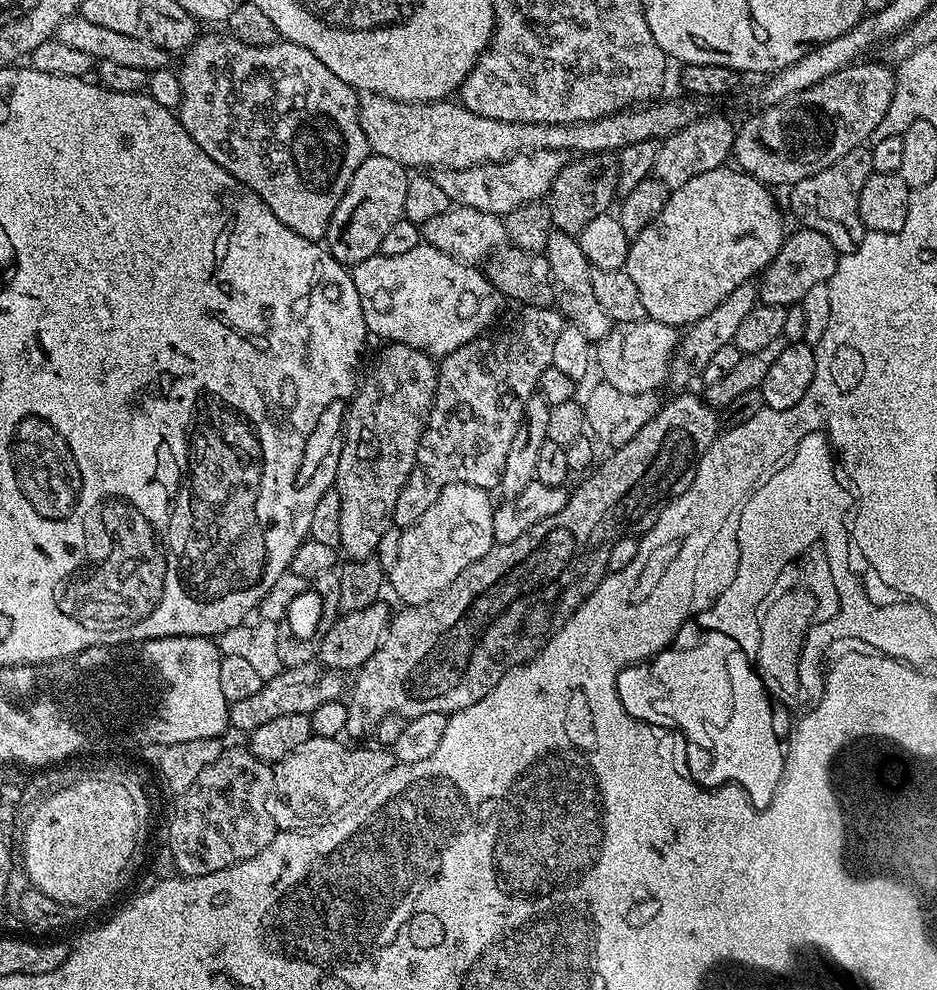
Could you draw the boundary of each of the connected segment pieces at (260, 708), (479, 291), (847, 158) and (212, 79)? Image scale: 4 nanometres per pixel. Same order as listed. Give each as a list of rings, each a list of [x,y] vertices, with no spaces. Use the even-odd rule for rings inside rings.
[[[319,662],[284,668],[276,676],[265,679],[260,689],[248,698],[229,704],[228,723],[233,729],[250,734],[255,728],[262,726],[262,722],[270,722],[270,718],[282,718],[282,714],[311,714],[318,710],[318,706],[322,706],[322,702],[339,700],[345,695],[344,680],[341,673],[326,668]]]
[[[423,242],[407,254],[371,256],[351,265],[350,271],[369,333],[373,337],[381,336],[384,342],[417,348],[433,358],[449,356],[458,350],[458,346],[466,346],[466,342],[485,335],[495,325],[492,323],[500,312],[502,293],[489,282],[479,267],[450,258],[450,254],[442,254],[442,250],[434,250],[434,246]]]
[[[861,146],[850,150],[850,154],[842,154],[842,158],[826,166],[826,170],[791,185],[789,192],[792,193],[788,200],[792,203],[793,214],[801,220],[799,223],[803,227],[826,234],[837,253],[853,251],[854,246],[866,238],[866,229],[858,214],[858,198],[862,194],[862,186],[866,186],[866,178],[870,178],[872,173],[871,147]]]
[[[200,34],[197,35],[191,48],[183,53],[182,59],[184,61],[181,62],[180,68],[178,67],[180,77],[178,119],[186,134],[190,134],[190,138],[194,138],[194,142],[198,142],[198,146],[202,146],[202,150],[206,150],[206,154],[210,154],[210,158],[218,162],[218,166],[234,174],[238,182],[250,186],[250,190],[254,190],[254,194],[258,194],[258,198],[262,198],[262,202],[266,202],[266,206],[274,210],[278,222],[290,226],[290,230],[294,230],[294,234],[302,234],[302,238],[323,241],[328,234],[328,223],[330,214],[334,214],[334,206],[338,206],[342,194],[346,194],[346,186],[350,186],[350,178],[354,178],[354,170],[358,170],[358,166],[362,166],[364,159],[370,155],[366,134],[362,134],[360,125],[360,100],[356,89],[342,82],[342,78],[337,78],[327,66],[322,66],[319,58],[314,58],[310,50],[287,42],[277,42],[270,46],[246,46],[246,42],[238,42],[233,36],[227,34],[221,36]]]

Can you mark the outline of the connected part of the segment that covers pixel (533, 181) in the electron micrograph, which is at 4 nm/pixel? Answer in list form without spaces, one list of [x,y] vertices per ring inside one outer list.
[[[534,150],[520,152],[498,164],[479,164],[473,168],[446,168],[435,173],[438,186],[442,186],[446,198],[462,208],[482,210],[486,214],[503,217],[518,206],[531,204],[547,197],[554,178],[570,159],[569,153],[558,150]]]

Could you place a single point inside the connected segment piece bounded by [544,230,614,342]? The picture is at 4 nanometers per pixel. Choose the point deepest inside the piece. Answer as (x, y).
(572, 287)

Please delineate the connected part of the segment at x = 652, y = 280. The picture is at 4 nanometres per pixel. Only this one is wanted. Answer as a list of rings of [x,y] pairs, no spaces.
[[[735,166],[706,170],[706,174],[698,174],[698,178],[690,178],[682,187],[671,189],[662,214],[634,237],[628,250],[626,270],[634,278],[634,286],[642,294],[642,306],[646,306],[651,319],[673,326],[691,326],[710,314],[738,286],[763,273],[786,239],[780,208],[768,192],[769,185],[761,184]]]

